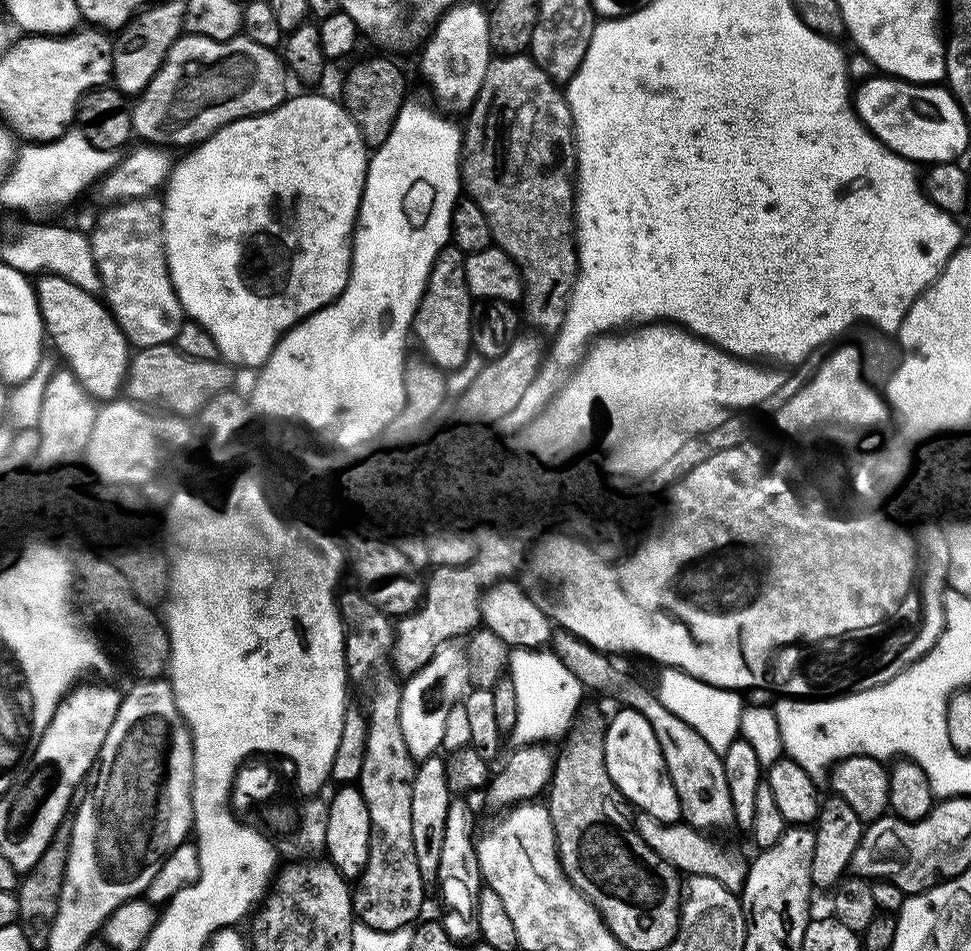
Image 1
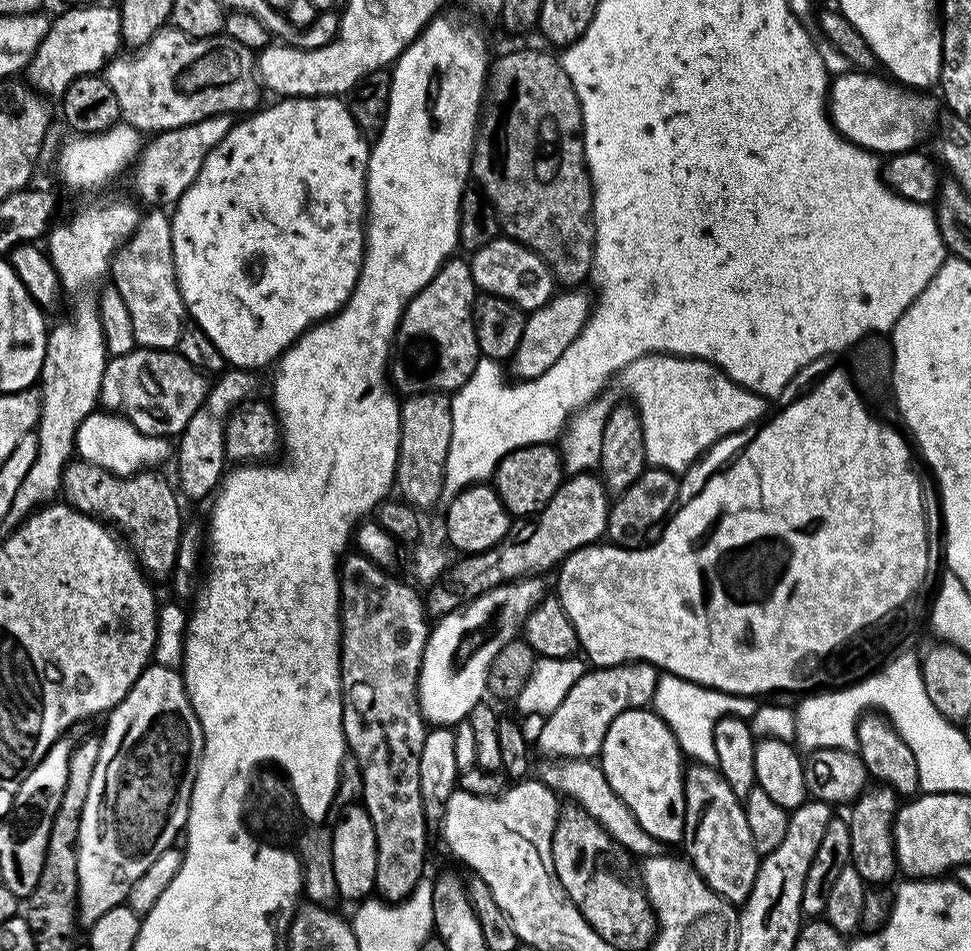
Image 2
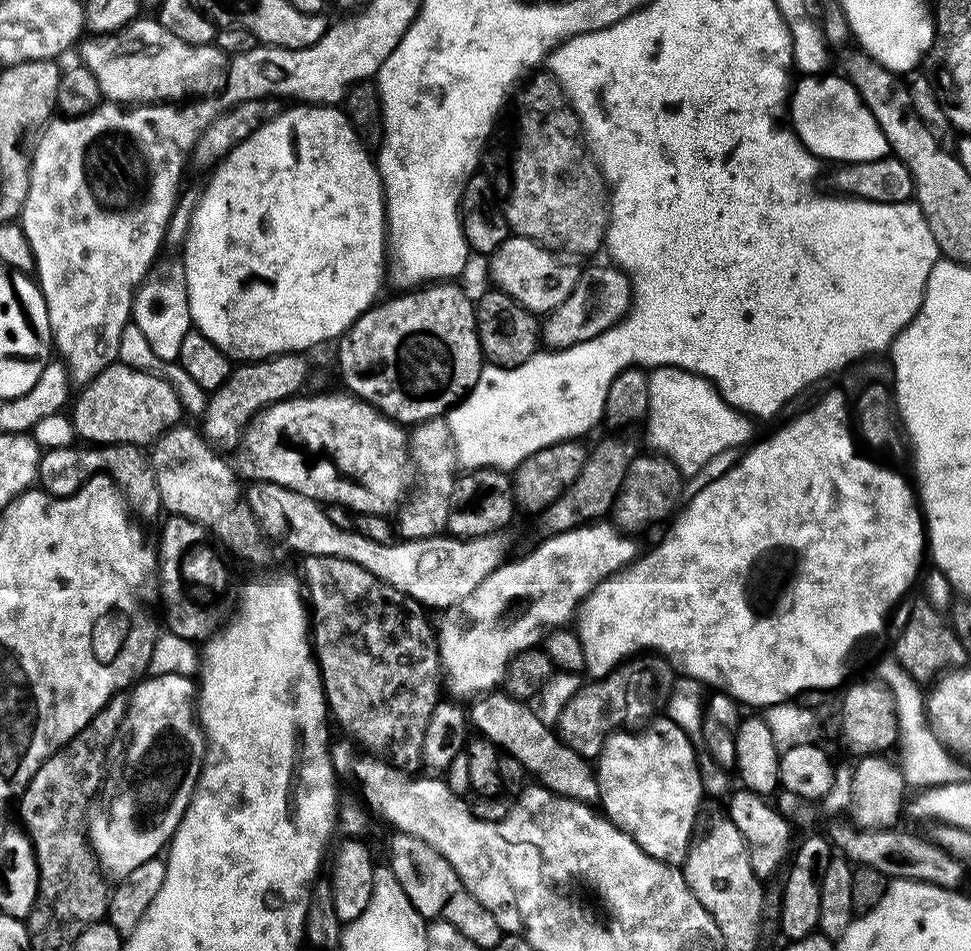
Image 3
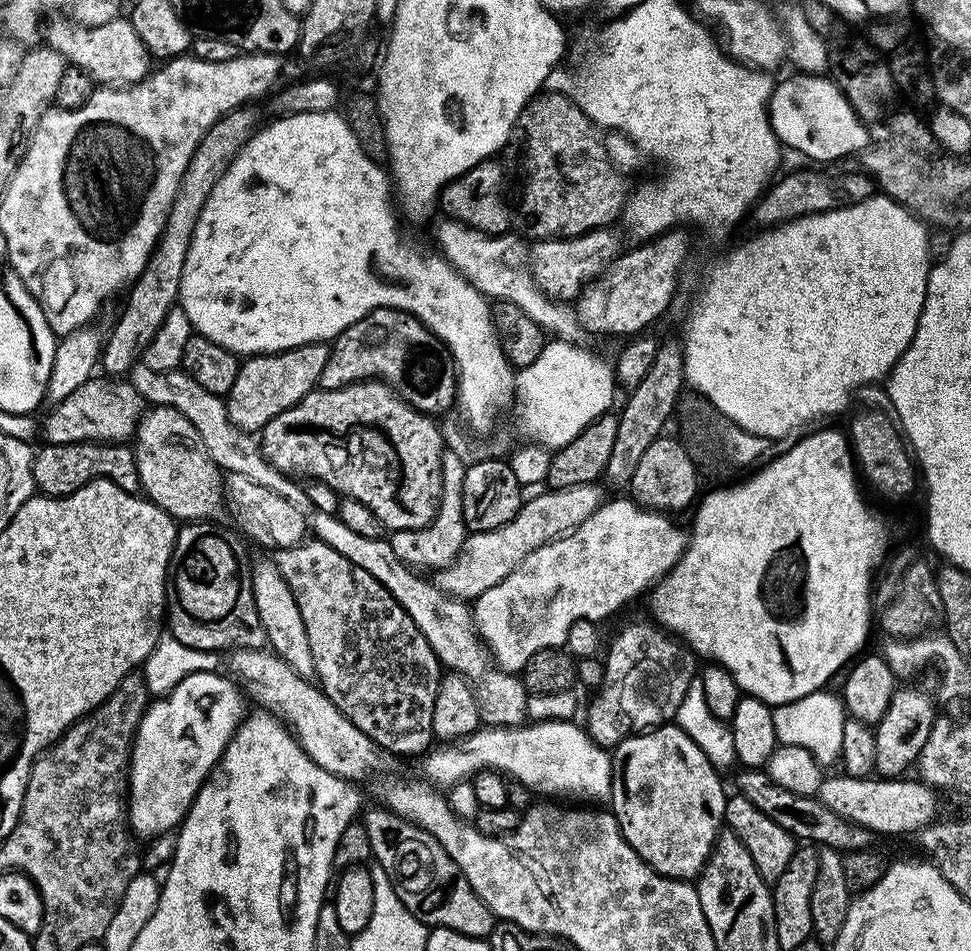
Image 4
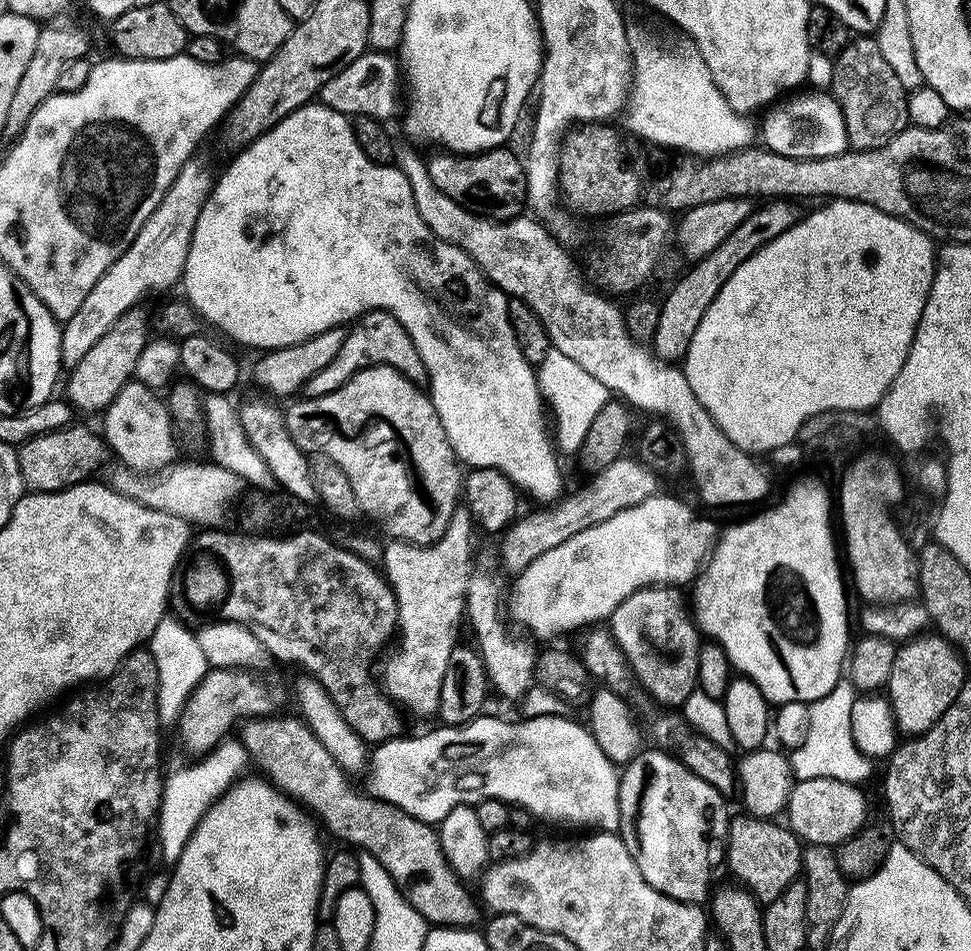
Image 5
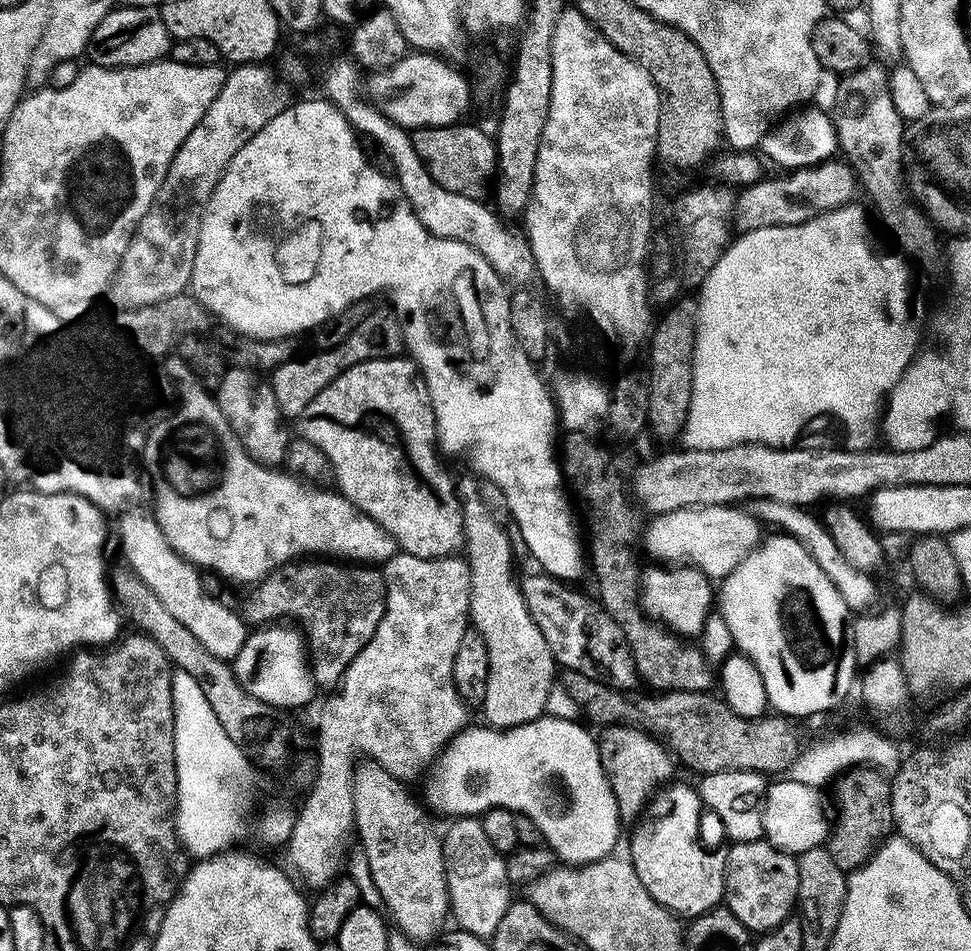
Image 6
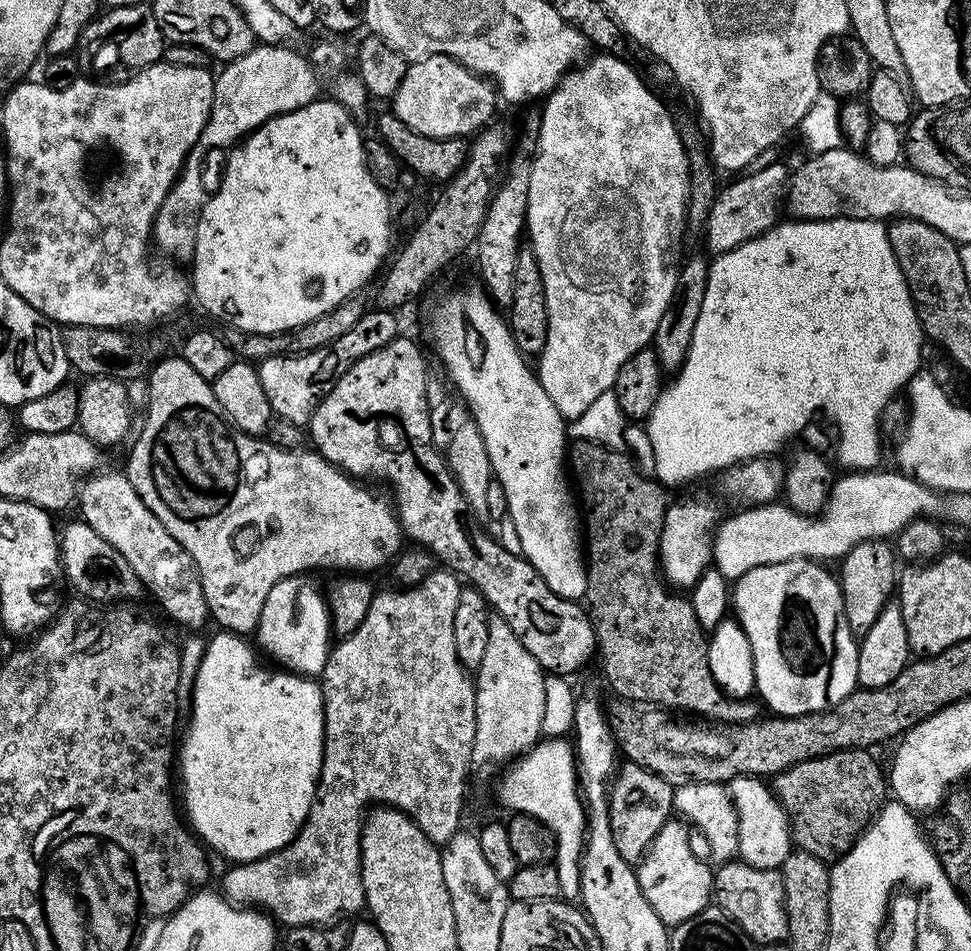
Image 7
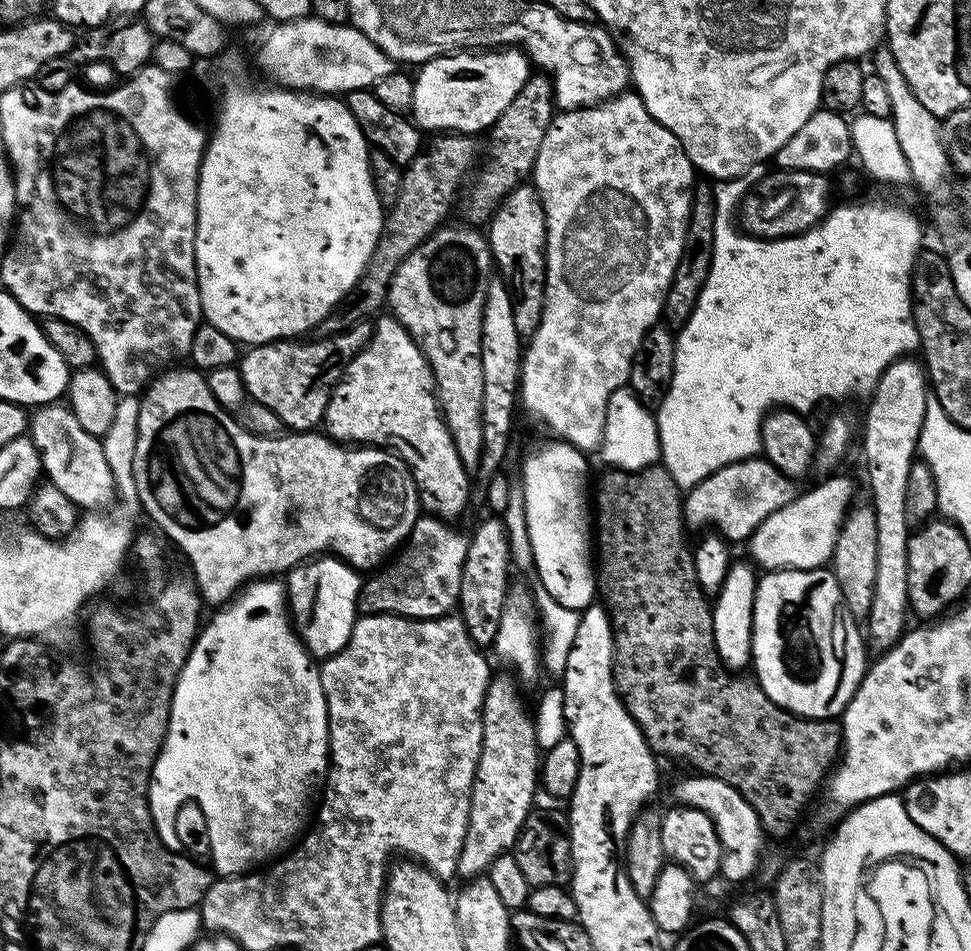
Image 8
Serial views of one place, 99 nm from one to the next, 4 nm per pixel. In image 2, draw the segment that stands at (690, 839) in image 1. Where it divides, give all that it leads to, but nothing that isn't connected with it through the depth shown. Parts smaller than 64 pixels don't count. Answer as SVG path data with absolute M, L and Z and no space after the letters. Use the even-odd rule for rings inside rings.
M552 758L545 764L548 765L538 772L538 776L544 781L547 788L555 790L561 797L569 796L567 798L569 801L579 804L629 854L636 858L661 855L660 841L652 838L650 834L646 834L646 830L642 830L642 826L638 826L638 818L634 818L634 814L628 809L626 802L622 802L622 798L618 798L618 794L614 794L610 782L606 782L604 771L600 769L599 763L592 760L557 760Z

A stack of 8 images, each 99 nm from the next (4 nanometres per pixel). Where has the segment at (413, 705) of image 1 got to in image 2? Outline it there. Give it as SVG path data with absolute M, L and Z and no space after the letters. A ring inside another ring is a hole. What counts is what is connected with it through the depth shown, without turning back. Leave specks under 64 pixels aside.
M525 578L491 588L475 600L467 601L463 608L439 617L437 624L440 625L437 628L435 625L428 634L418 681L420 712L429 725L455 726L471 714L476 704L485 699L488 692L488 671L498 650L517 639L518 633L524 627L524 621L545 595L544 584L540 580L543 579Z

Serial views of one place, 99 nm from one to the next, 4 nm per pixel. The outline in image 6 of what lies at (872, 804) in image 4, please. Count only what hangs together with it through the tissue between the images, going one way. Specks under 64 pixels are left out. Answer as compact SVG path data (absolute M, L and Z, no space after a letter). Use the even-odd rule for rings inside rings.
M787 778L776 781L777 784L767 785L762 801L762 832L768 843L793 854L819 849L827 841L830 831L830 816L828 820L827 814L824 813L821 789Z

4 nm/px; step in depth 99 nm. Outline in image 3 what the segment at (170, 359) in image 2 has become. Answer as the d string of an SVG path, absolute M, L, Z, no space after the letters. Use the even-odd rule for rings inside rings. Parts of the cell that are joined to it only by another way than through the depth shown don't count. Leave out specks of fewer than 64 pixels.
M113 362L79 389L80 397L70 411L75 435L92 446L134 444L146 446L180 420L180 396L168 380L155 372L134 370Z

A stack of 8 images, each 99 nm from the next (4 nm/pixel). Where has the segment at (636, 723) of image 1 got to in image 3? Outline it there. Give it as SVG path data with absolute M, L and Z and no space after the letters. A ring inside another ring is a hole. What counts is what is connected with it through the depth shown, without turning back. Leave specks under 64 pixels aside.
M670 718L653 719L649 728L641 732L617 730L604 742L598 763L594 768L596 785L600 788L599 807L617 827L623 829L637 846L650 858L661 860L663 864L683 865L688 849L694 843L692 831L696 828L696 815L704 800L705 777L698 759L698 751L692 745L693 737L683 732Z

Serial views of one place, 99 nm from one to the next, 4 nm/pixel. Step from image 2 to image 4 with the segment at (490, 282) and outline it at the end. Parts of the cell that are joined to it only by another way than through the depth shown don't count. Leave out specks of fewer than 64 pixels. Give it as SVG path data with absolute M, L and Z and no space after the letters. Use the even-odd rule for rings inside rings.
M609 226L606 228L596 228L593 232L587 232L581 236L570 236L567 238L540 238L535 241L536 245L533 243L530 248L530 267L532 269L533 276L536 277L536 283L540 285L540 289L543 292L547 292L549 296L553 298L559 298L565 302L575 301L575 296L579 297L583 293L584 289L589 287L593 282L599 281L603 277L604 273L608 271L609 268L613 267L614 261L621 255L622 247L620 248L620 236L616 233L617 229L615 227Z

